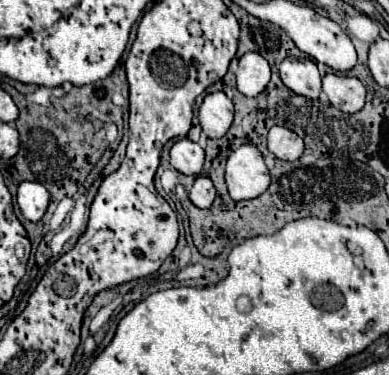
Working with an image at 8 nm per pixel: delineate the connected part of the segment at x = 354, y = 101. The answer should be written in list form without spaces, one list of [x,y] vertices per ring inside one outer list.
[[[330,72],[322,78],[322,90],[326,92],[330,104],[346,114],[354,114],[364,108],[366,88],[358,78]]]

